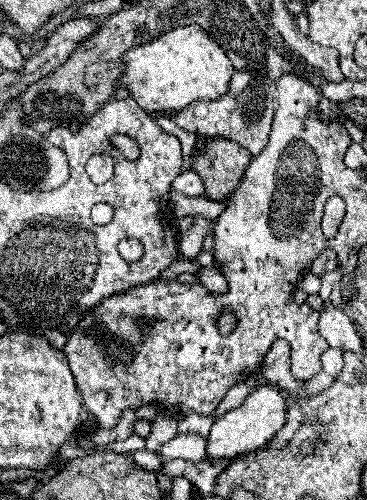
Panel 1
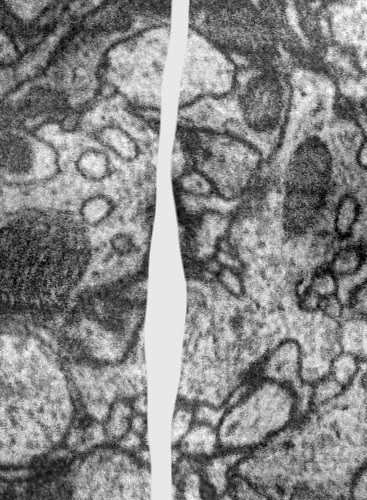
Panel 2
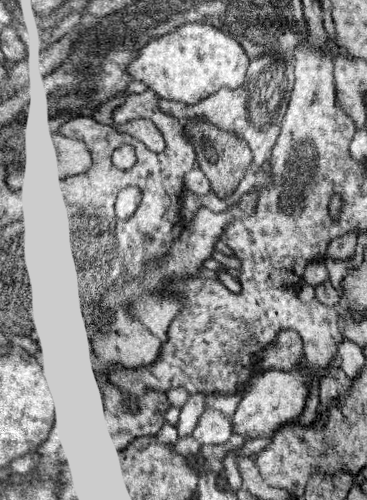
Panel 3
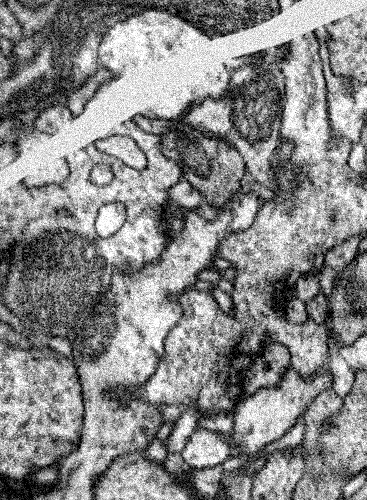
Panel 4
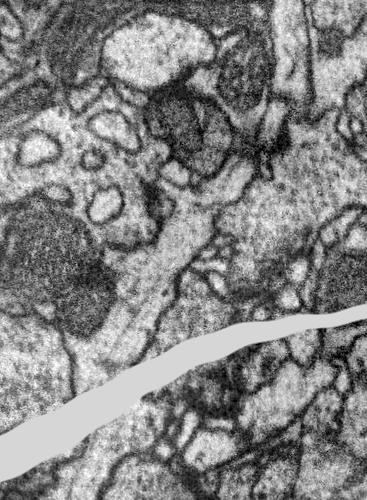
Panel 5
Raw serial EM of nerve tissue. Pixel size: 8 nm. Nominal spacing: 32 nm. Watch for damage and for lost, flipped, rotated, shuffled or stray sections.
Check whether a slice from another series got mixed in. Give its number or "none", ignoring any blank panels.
none

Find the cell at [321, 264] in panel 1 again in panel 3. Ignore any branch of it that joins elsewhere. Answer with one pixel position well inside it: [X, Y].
[342, 248]

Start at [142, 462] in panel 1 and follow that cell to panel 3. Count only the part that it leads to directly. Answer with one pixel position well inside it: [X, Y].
[187, 446]

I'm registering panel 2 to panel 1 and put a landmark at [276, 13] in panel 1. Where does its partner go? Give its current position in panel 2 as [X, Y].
[289, 13]

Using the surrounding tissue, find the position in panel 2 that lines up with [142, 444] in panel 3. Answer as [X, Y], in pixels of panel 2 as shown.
[107, 450]

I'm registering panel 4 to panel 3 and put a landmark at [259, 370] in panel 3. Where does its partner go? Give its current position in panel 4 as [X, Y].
[248, 393]

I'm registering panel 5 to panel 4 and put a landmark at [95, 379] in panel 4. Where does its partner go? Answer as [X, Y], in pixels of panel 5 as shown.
[84, 350]

